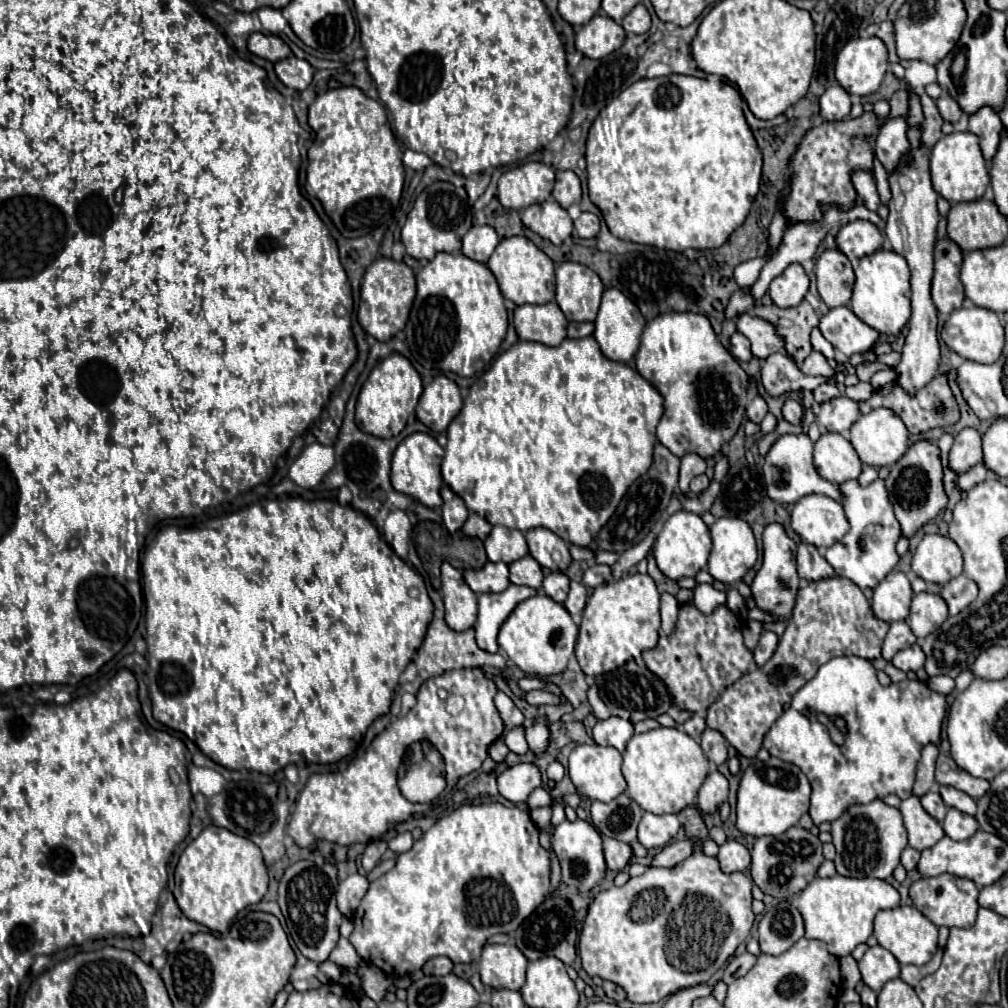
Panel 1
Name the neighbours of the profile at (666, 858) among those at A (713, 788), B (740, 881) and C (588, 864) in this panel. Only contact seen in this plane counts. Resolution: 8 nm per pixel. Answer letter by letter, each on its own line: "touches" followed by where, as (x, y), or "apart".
A: apart
B: touches (678, 862)
C: apart

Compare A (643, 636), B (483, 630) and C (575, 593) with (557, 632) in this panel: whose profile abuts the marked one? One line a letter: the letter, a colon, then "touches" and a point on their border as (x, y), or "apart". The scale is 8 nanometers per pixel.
A: touches (576, 639)
B: touches (508, 616)
C: touches (570, 614)

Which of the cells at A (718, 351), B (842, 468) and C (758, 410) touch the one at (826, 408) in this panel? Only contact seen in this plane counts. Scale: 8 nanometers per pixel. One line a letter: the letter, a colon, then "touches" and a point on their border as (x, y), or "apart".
A: apart
B: touches (834, 432)
C: apart

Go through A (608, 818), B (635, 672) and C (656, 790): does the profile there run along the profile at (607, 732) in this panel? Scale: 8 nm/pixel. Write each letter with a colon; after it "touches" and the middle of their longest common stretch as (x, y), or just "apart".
A: apart
B: touches (617, 716)
C: touches (627, 744)

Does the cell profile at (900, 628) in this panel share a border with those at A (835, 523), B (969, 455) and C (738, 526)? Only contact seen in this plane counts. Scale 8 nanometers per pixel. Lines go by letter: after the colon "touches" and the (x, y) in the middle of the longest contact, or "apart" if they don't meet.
A: apart
B: apart
C: apart

